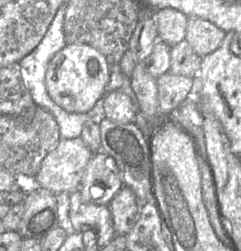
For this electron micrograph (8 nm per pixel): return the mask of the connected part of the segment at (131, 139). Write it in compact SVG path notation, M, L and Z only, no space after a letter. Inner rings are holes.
M102 118L99 121L99 128L100 150L115 160L123 185L134 192L140 204L148 201L152 203L154 183L152 181L151 151L149 150L148 139L135 123L118 123Z

